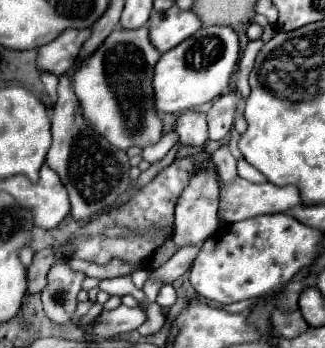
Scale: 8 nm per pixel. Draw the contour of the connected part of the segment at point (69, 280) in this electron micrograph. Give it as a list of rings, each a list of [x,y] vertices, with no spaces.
[[[59,259],[49,275],[47,275],[47,287],[41,291],[43,311],[53,323],[73,323],[77,327],[91,323],[99,313],[87,313],[85,317],[73,321],[75,309],[77,309],[77,295],[81,291],[81,283],[85,279],[85,273],[73,271],[69,267],[69,259]]]

